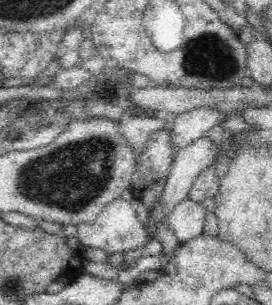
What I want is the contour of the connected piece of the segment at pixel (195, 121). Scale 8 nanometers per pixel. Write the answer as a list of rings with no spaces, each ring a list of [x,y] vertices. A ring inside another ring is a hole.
[[[207,107],[177,115],[170,126],[172,148],[177,152],[185,149],[195,139],[204,137],[221,118],[221,112],[217,108]]]

